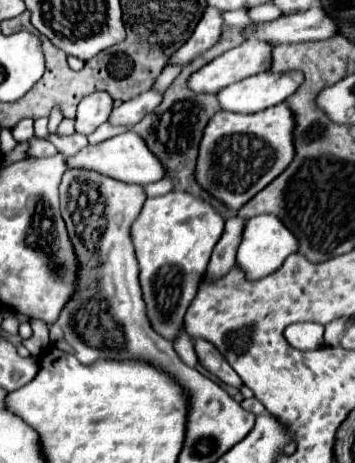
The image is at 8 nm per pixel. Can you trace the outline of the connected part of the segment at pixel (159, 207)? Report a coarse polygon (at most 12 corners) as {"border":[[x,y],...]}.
{"border":[[182,191],[130,237],[154,331],[174,341],[224,219]]}

